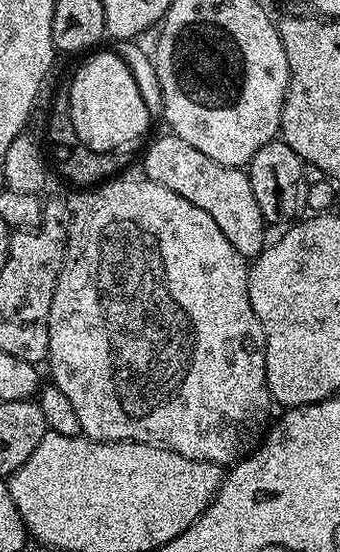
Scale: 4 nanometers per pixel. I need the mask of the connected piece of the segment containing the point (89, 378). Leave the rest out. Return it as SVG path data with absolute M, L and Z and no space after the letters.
M112 178L90 189L90 191L84 195L87 197L80 202L79 209L76 207L71 217L71 226L67 229L67 253L63 259L61 274L59 275L57 286L55 287L55 293L53 294L53 302L49 306L50 379L61 390L61 394L65 394L65 398L69 398L69 403L73 405L73 410L77 413L77 418L81 422L81 433L86 436L88 440L102 440L104 444L117 444L120 442L158 444L161 448L171 448L174 452L181 454L185 458L211 460L214 464L220 466L234 465L236 462L242 460L243 457L250 456L251 453L262 444L263 437L269 427L269 421L272 419L271 408L273 409L271 391L267 388L263 321L257 318L257 314L249 302L249 290L247 289L248 261L241 254L237 254L237 250L233 250L233 242L229 242L229 238L225 238L225 234L221 234L221 226L217 226L217 222L213 222L213 218L209 218L209 214L205 214L205 210L201 210L201 206L193 206L193 202L181 198L181 194L173 194L173 190L165 190L165 186L161 186L152 180L146 178L138 178L139 180L123 179L124 178Z

